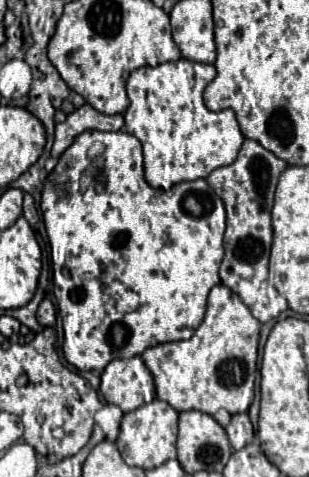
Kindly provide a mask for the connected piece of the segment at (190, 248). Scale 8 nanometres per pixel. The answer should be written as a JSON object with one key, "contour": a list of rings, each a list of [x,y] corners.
{"contour":[[[84,131],[66,151],[60,155],[54,169],[42,189],[42,217],[50,239],[50,255],[52,255],[52,281],[54,281],[54,297],[58,303],[58,313],[62,315],[64,323],[64,357],[70,365],[74,365],[78,371],[102,371],[110,361],[114,359],[128,359],[142,355],[148,347],[154,347],[158,343],[168,341],[182,341],[190,339],[194,331],[200,327],[204,313],[206,313],[206,297],[214,285],[220,283],[218,267],[224,257],[222,247],[222,235],[226,227],[226,211],[222,199],[212,191],[212,187],[206,183],[206,179],[196,181],[184,181],[174,185],[172,195],[168,195],[164,189],[154,189],[144,179],[144,167],[142,167],[142,145],[140,141],[126,133],[126,131]]]}

